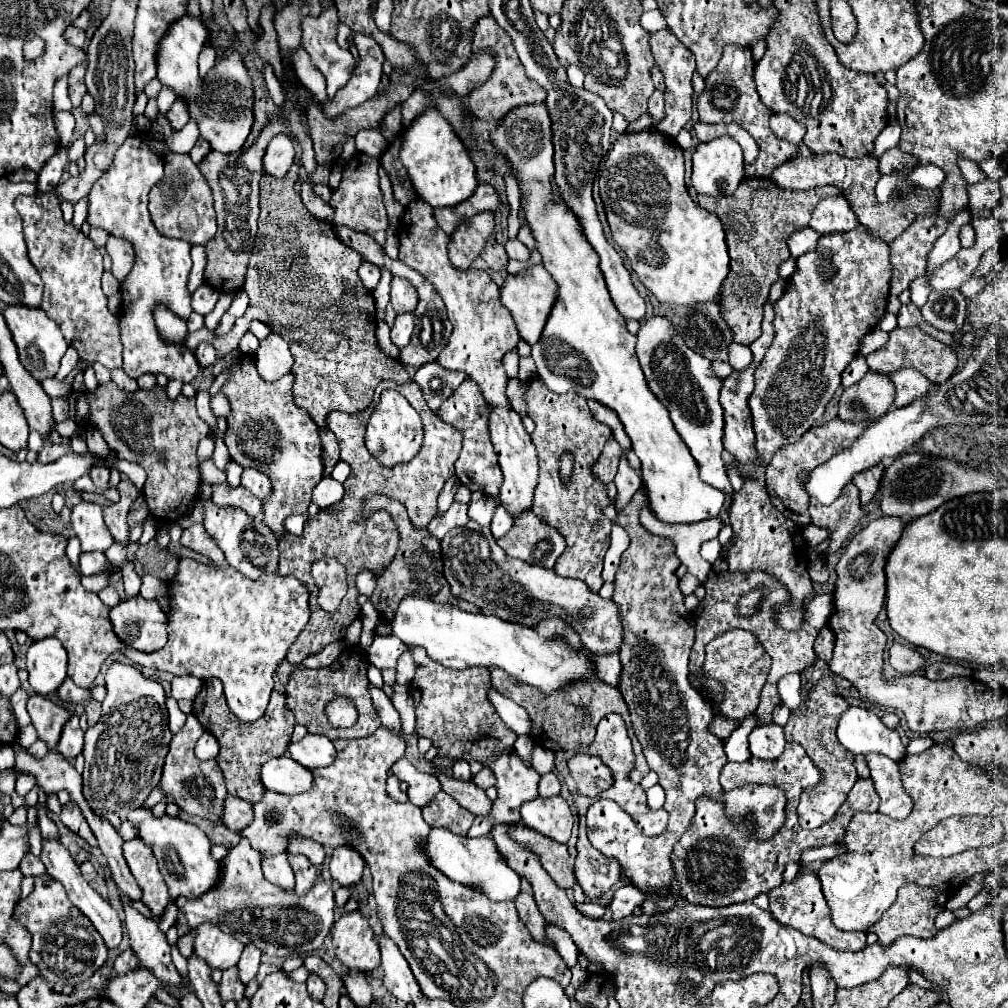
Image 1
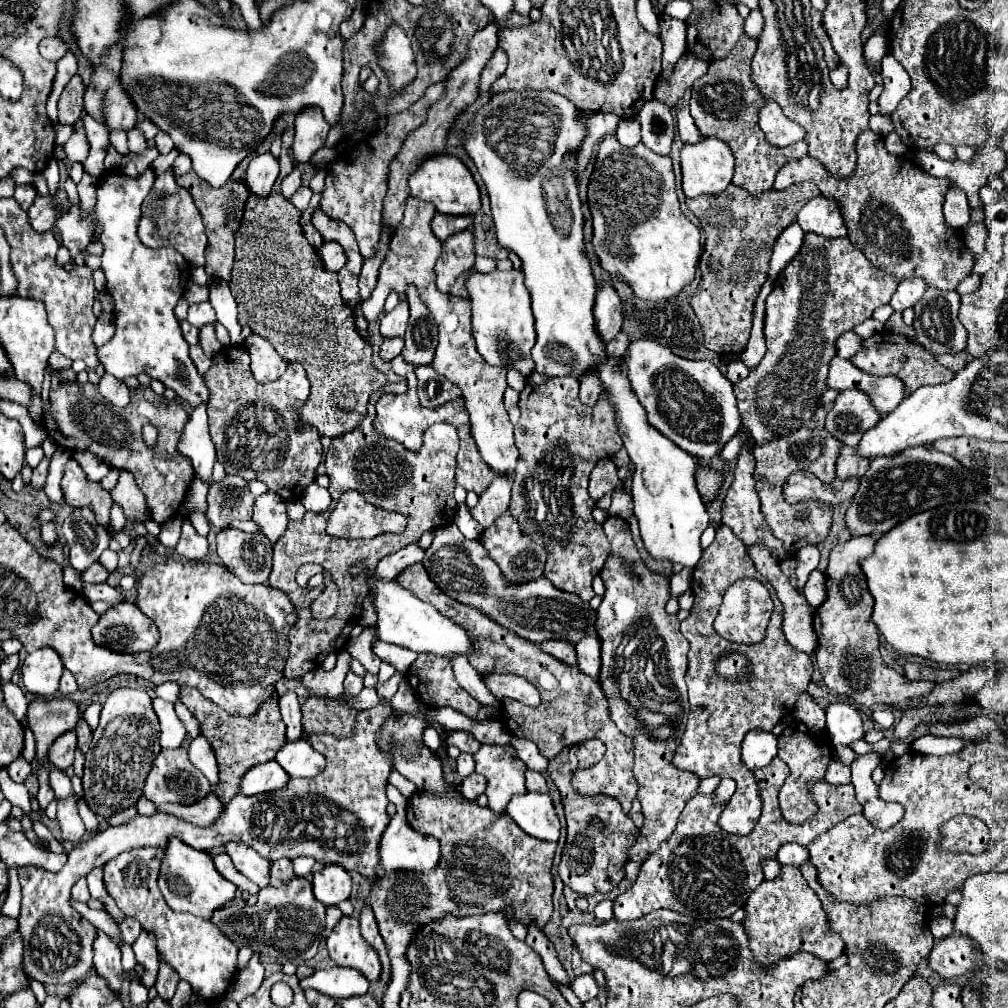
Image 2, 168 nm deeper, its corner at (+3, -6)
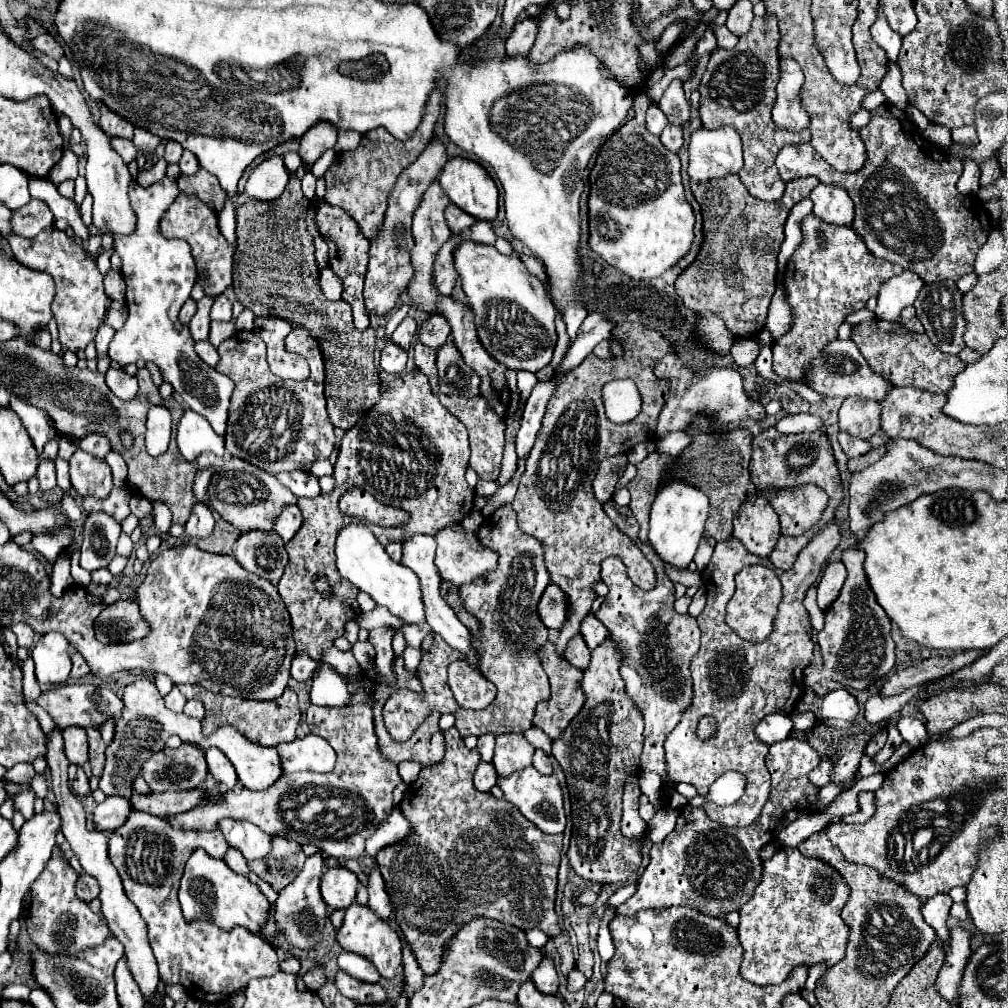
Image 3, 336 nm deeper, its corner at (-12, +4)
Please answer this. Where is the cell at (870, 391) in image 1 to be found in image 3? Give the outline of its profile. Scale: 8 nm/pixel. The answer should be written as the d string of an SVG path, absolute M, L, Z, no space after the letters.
M847 397L839 409L839 429L869 439L881 431L881 403L865 397Z

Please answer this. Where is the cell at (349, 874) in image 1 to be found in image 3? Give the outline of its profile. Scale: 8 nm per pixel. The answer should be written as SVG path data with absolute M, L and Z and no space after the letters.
M343 865L329 867L321 879L321 895L325 903L331 907L331 911L347 909L355 901L357 887L359 887L357 875Z

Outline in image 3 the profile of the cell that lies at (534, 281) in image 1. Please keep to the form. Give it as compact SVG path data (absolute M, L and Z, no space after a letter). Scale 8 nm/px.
M463 241L455 249L455 267L475 311L475 325L483 347L509 369L537 373L547 367L555 349L555 305L539 277L527 271L523 261L513 255L501 255L491 245Z

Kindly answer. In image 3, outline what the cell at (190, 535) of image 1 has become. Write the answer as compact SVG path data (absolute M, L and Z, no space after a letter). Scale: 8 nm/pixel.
M195 503L191 517L185 523L185 535L193 539L203 539L213 533L213 527L215 527L215 519L211 509L205 503Z

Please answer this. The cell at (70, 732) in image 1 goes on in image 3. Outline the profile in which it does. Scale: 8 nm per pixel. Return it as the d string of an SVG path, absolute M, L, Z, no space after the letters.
M67 727L63 729L65 739L65 755L69 763L83 765L87 761L87 733L83 727Z

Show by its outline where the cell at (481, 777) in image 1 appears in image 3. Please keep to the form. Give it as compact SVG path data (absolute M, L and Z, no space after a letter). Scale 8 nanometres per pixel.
M481 761L481 763L477 765L477 771L475 771L475 787L477 787L479 791L491 791L493 785L497 785L495 765Z

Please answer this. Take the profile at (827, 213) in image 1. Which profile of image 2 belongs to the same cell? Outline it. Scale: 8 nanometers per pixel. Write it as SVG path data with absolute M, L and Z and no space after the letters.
M822 195L812 197L800 211L796 223L806 233L816 233L822 237L846 237L846 225L842 221L836 201Z

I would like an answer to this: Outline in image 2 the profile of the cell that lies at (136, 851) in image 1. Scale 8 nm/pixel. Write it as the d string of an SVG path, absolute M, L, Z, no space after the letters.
M142 847L120 853L104 865L104 887L126 917L140 921L144 931L156 935L158 957L164 959L182 981L188 981L196 995L212 1003L224 997L238 973L238 947L212 921L198 919L190 913L178 915L166 905L156 883L164 853L164 847Z

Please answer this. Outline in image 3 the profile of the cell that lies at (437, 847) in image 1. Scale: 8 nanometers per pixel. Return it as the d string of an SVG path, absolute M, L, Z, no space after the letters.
M391 813L375 831L371 839L367 839L367 855L377 857L377 853L389 845L395 845L409 835L413 835L413 825L407 821L403 813Z

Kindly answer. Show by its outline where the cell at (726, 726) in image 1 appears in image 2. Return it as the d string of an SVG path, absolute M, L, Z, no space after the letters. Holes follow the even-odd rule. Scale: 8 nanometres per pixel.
M726 525L718 527L716 539L710 547L704 549L698 565L694 567L690 589L694 593L694 607L690 611L690 617L684 619L680 625L682 635L690 643L686 673L690 715L676 753L672 755L672 765L680 771L696 773L696 777L702 779L712 775L718 775L720 779L734 779L736 797L728 803L728 815L720 815L718 823L720 829L732 835L748 835L760 817L762 801L754 781L754 773L740 765L740 743L750 729L772 731L784 715L792 713L798 695L806 691L810 683L812 659L808 653L794 649L786 641L782 633L782 603L774 587L757 571L752 560L744 553L744 543ZM742 577L754 578L766 585L774 603L766 639L750 647L730 643L716 635L712 629L712 621L718 615L724 589ZM728 653L740 653L748 659L748 675L742 681L720 677L714 669L714 663Z

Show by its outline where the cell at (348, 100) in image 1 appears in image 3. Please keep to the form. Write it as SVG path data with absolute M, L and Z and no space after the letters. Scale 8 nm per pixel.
M319 121L311 127L311 131L307 131L301 137L301 147L299 147L299 155L305 163L313 165L323 151L327 151L329 147L335 147L337 143L337 129L335 125L327 123L327 121Z

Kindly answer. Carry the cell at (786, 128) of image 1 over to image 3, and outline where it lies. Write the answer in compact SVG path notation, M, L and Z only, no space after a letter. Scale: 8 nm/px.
M779 59L779 61L781 61L781 79L777 83L773 121L779 129L787 129L787 131L809 129L811 119L799 103L799 89L803 85L803 71L793 59Z

